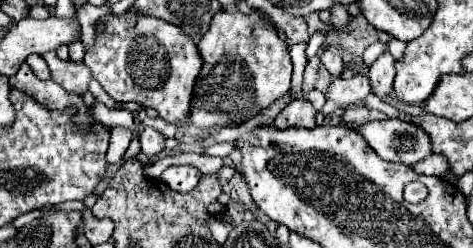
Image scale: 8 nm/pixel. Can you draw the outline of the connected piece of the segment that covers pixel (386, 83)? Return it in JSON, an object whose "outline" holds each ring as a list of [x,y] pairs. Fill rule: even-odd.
{"outline":[[[384,51],[370,67],[370,85],[372,85],[372,91],[378,95],[378,97],[384,97],[392,91],[392,83],[394,83],[394,73],[396,73],[396,67],[394,67],[396,59],[390,55],[390,51]]]}

